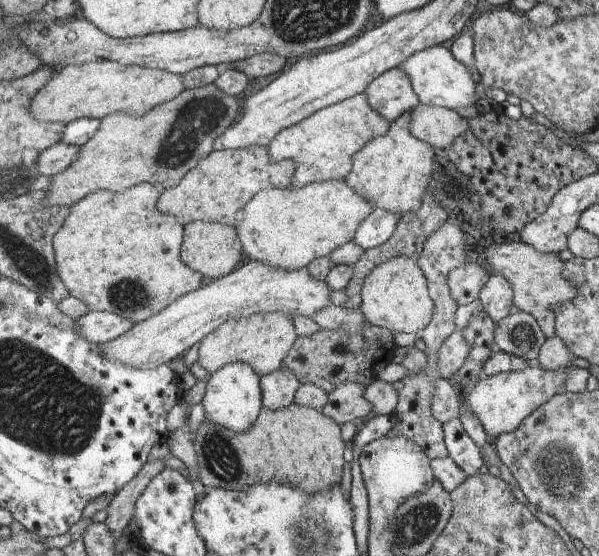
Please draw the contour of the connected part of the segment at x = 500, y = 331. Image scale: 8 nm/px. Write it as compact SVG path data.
M519 311L498 322L495 329L496 349L538 363L544 346L544 332L532 314Z

